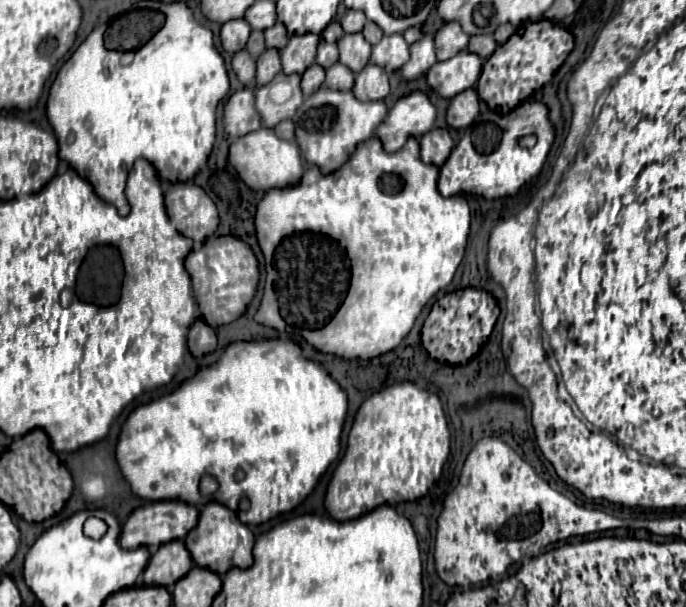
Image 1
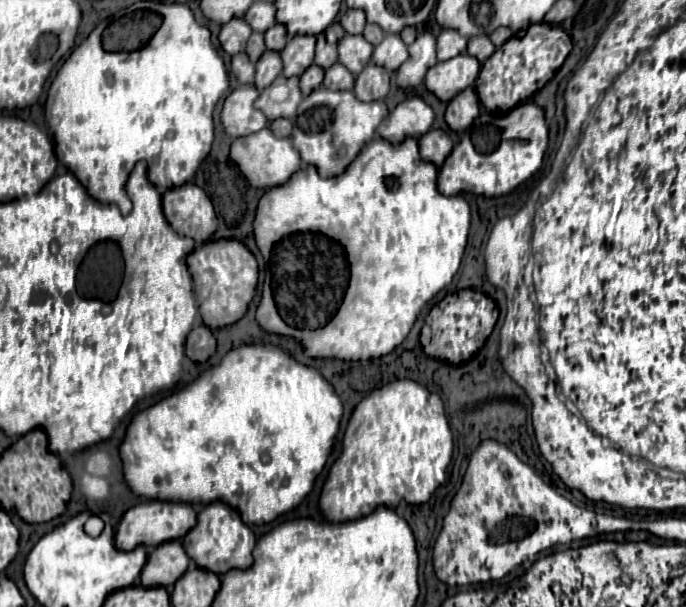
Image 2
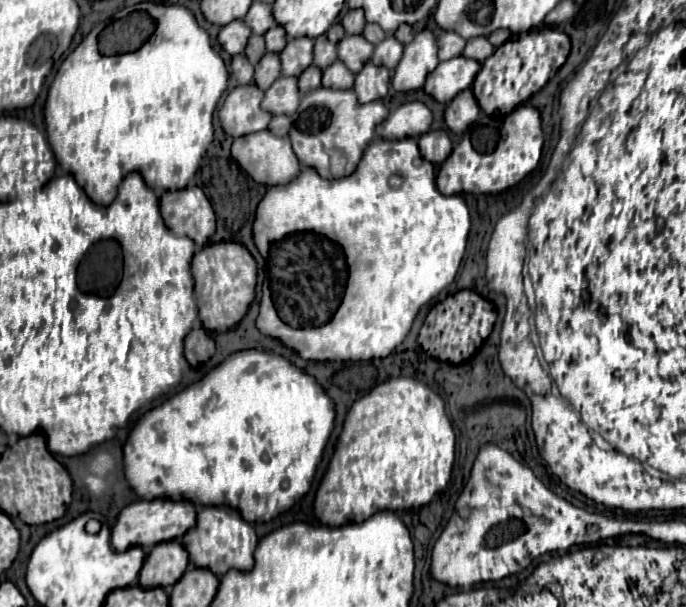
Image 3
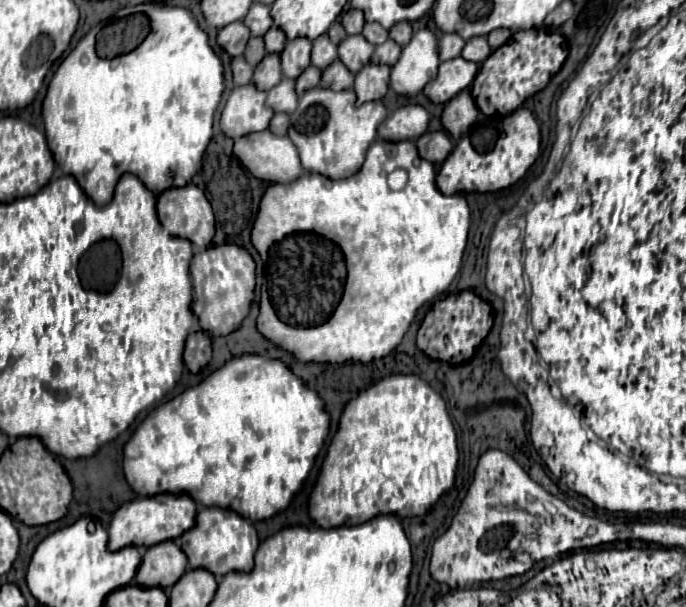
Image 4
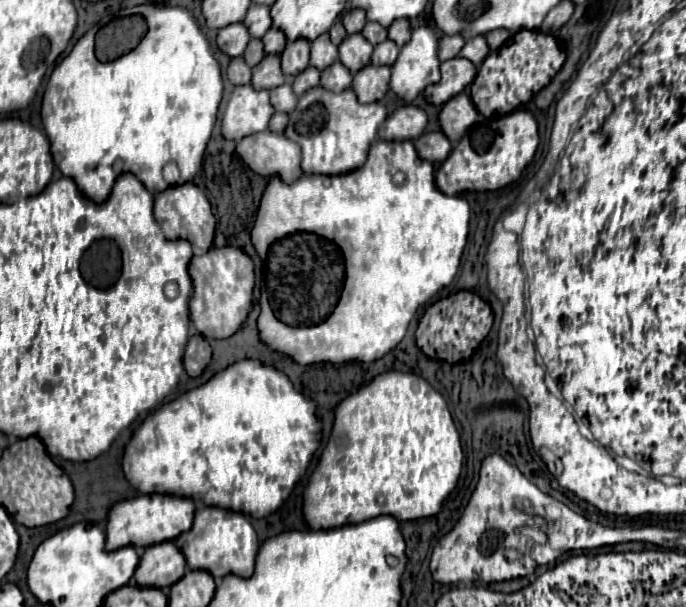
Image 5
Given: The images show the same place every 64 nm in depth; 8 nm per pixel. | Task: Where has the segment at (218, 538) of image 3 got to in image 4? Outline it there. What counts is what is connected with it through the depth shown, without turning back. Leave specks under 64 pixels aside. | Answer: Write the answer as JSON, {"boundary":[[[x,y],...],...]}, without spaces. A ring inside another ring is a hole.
{"boundary":[[[202,508],[196,516],[194,528],[190,528],[190,532],[184,532],[176,544],[188,556],[190,568],[206,568],[214,576],[224,576],[228,572],[250,572],[254,568],[258,534],[254,526],[234,510]]]}

